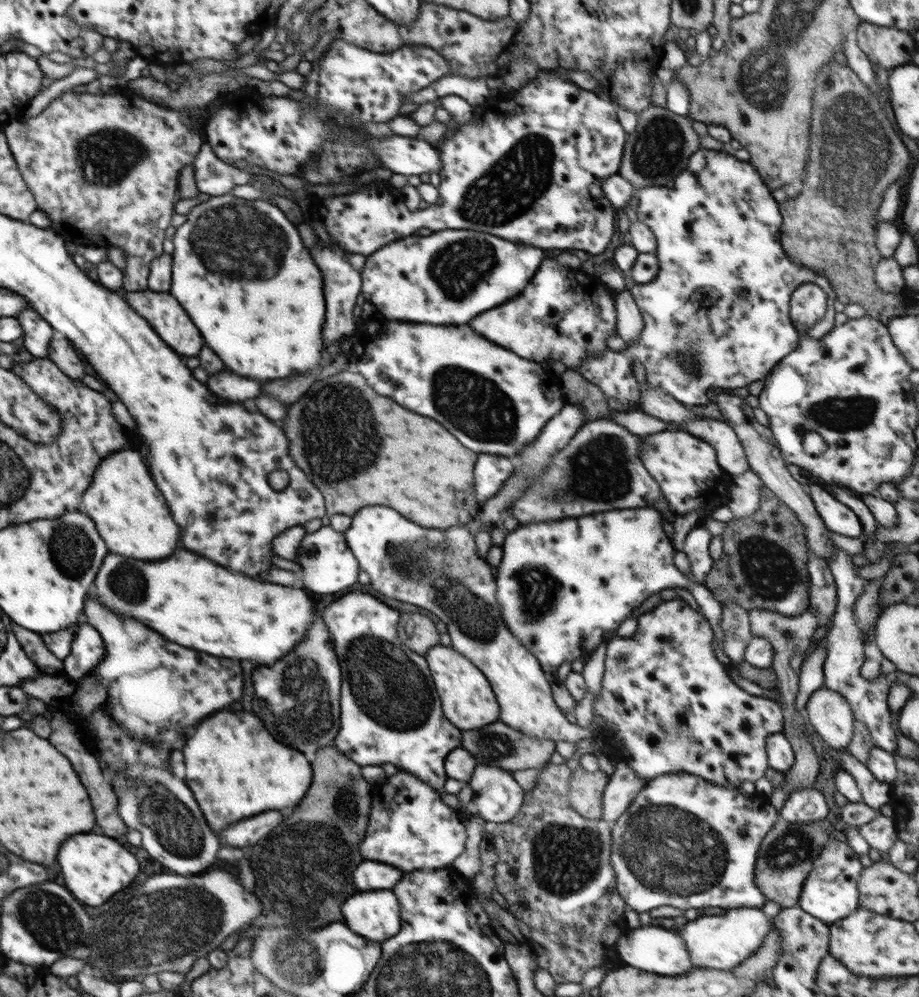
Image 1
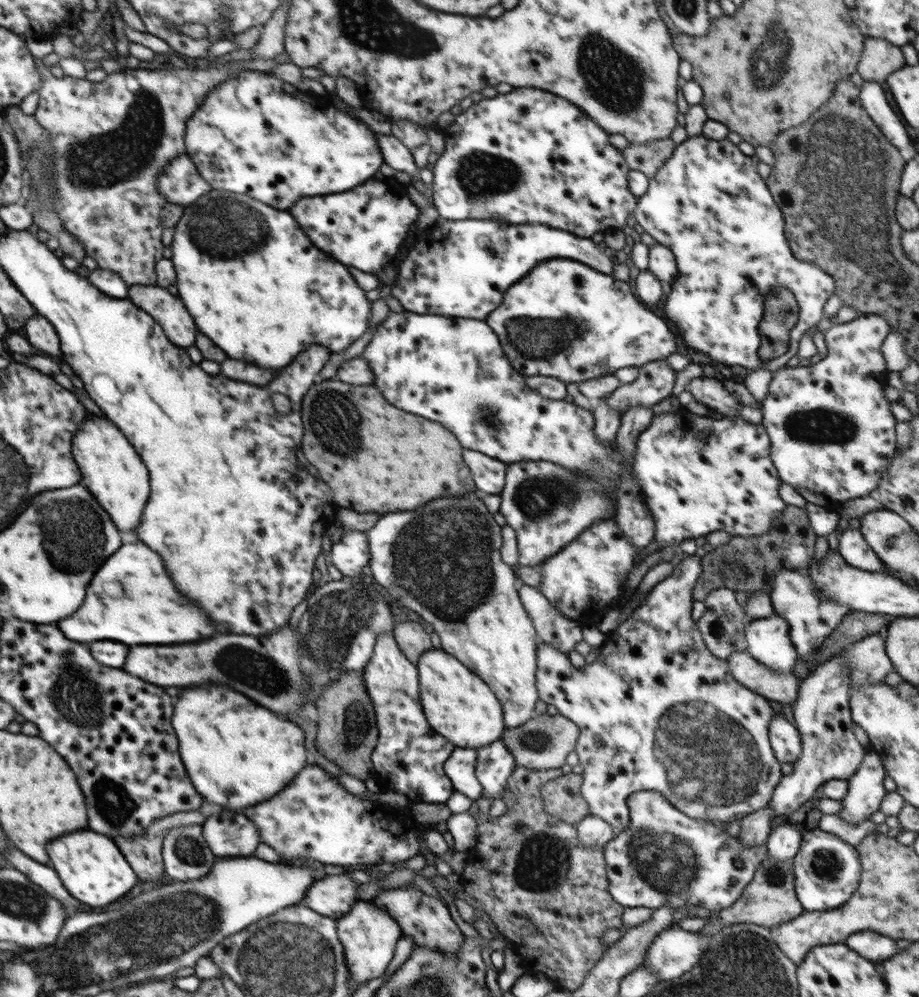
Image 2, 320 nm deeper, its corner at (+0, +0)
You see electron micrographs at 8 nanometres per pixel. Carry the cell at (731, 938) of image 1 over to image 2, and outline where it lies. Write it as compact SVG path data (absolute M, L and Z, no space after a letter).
M673 926L663 930L648 947L645 954L644 967L648 967L658 981L674 981L689 972L700 962L701 954L707 949L708 936L701 936L699 932L688 932L682 930L680 926Z

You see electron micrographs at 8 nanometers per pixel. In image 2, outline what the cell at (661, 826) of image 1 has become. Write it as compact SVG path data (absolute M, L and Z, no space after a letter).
M657 790L633 792L627 798L627 805L631 823L602 848L608 892L624 907L657 909L668 905L684 909L686 905L693 904L717 912L728 908L741 897L744 887L753 879L756 869L768 855L765 844L745 846L739 836L728 835L725 826L706 818L698 822L688 818L688 815L676 810L667 798L660 796Z

